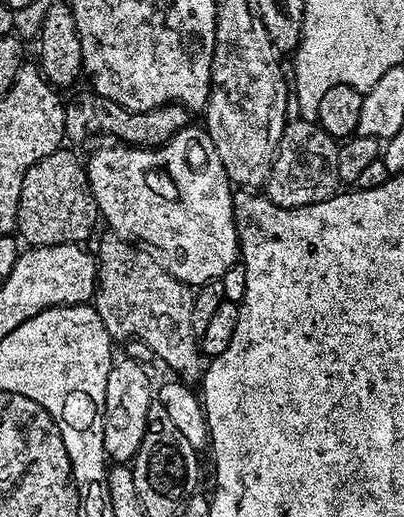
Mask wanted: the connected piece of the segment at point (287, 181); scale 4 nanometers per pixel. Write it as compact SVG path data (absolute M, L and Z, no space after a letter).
M296 118L285 124L272 169L268 175L266 185L268 199L283 208L301 208L335 196L341 187L338 178L339 149L337 137L326 134L326 130L322 130L315 120Z

